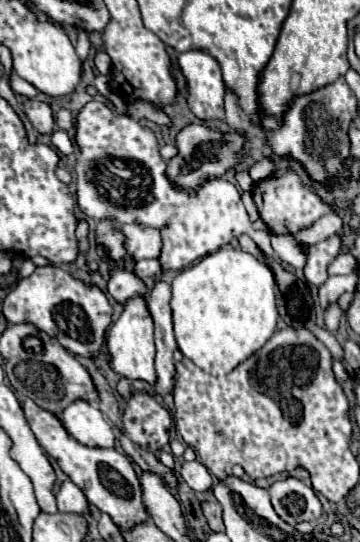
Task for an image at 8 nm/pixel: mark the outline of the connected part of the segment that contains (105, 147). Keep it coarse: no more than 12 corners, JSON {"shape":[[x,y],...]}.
{"shape":[[92,99],[76,117],[76,201],[158,229],[180,271],[250,233],[224,177],[186,193],[154,131]]}

